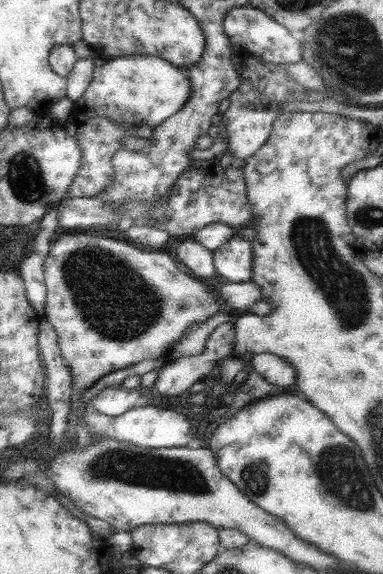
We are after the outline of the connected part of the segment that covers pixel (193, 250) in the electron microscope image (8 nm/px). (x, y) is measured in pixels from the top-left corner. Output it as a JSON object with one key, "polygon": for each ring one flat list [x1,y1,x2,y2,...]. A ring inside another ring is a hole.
{"polygon":[[193,238,183,241,175,249,175,260,195,279,210,280,216,274,213,252,202,247]]}

